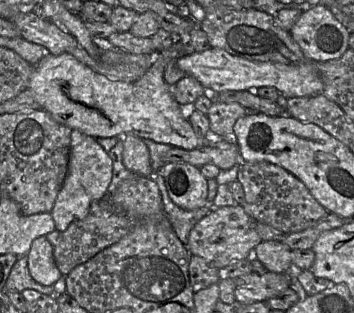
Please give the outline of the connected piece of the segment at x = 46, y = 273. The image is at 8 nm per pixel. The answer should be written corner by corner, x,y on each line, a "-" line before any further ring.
46,236
33,240
26,255
31,277
42,286
58,284
63,290
64,276
58,269
54,259
54,246

